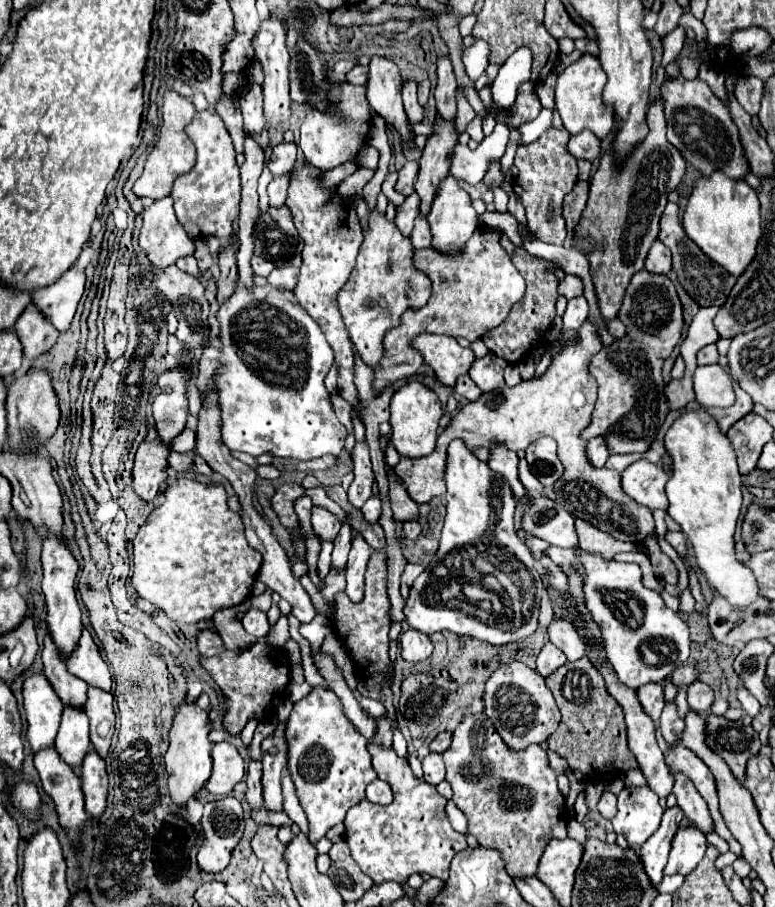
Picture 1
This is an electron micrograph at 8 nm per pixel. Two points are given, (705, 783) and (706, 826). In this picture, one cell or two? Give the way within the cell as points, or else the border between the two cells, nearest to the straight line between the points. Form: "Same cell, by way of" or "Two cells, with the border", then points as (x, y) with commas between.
Two cells, with the border (672, 772), (681, 772), (695, 784), (697, 791), (701, 793), (709, 806), (709, 811), (713, 818), (714, 832)

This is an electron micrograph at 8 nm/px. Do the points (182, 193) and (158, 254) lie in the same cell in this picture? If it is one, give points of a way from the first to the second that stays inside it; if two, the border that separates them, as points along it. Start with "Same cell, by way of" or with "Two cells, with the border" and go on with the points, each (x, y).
Two cells, with the border (170, 196), (173, 198), (174, 201), (174, 210), (175, 215), (177, 216), (177, 221), (185, 228), (185, 233), (195, 241)

